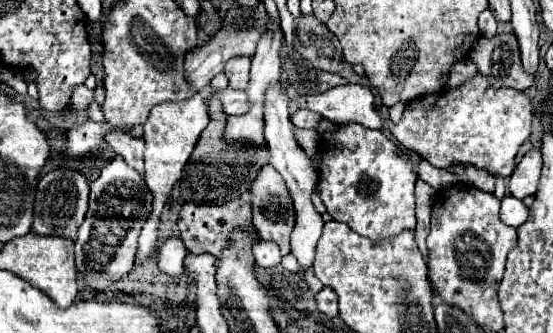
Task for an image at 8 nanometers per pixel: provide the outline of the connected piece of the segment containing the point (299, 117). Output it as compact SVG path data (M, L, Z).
M299 109L292 115L292 122L297 128L317 128L319 120L321 120L321 116L313 110Z

